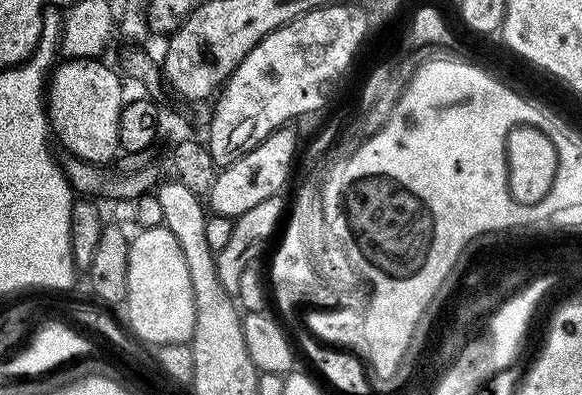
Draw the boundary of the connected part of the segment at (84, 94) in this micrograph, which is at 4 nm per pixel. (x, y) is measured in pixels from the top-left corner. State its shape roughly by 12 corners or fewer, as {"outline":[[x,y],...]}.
{"outline":[[62,59],[47,80],[52,135],[105,166],[119,152],[120,78]]}

